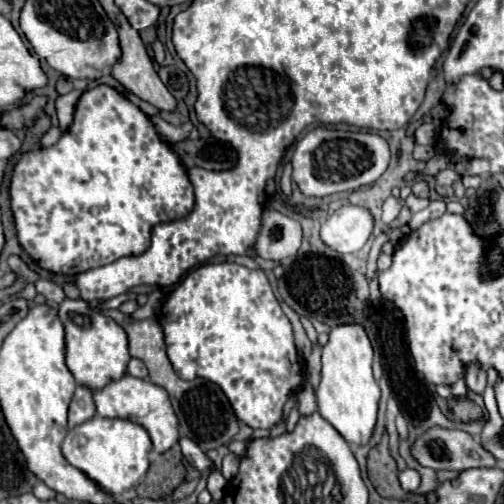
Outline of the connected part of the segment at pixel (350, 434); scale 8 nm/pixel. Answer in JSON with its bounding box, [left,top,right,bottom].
[316,323,380,445]

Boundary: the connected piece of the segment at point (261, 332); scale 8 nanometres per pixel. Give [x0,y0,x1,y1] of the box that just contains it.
[158,263,304,429]

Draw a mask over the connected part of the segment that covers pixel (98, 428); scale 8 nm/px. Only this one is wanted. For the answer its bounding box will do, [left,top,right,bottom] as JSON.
[62,415,150,495]

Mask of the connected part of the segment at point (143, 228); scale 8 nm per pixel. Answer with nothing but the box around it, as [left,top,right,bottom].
[10,85,194,275]

